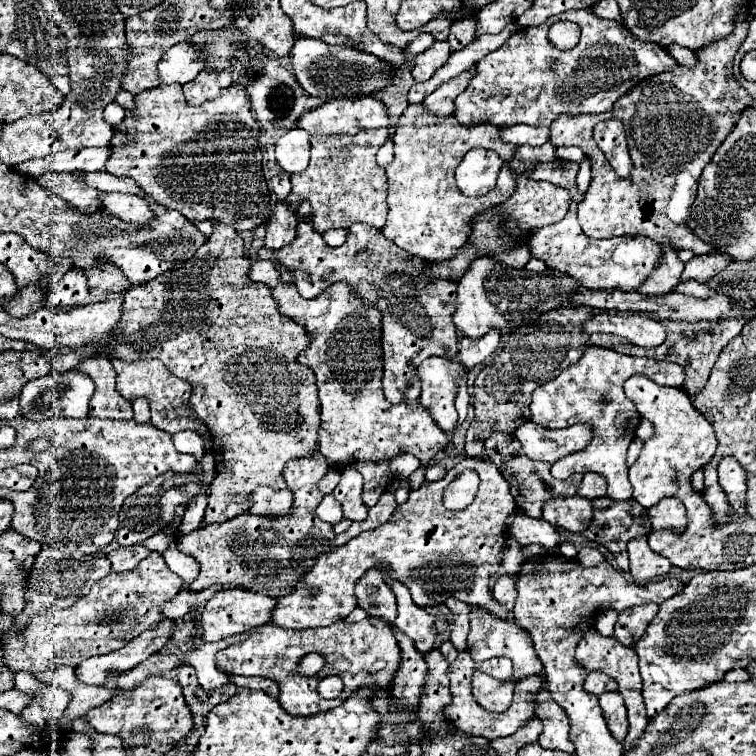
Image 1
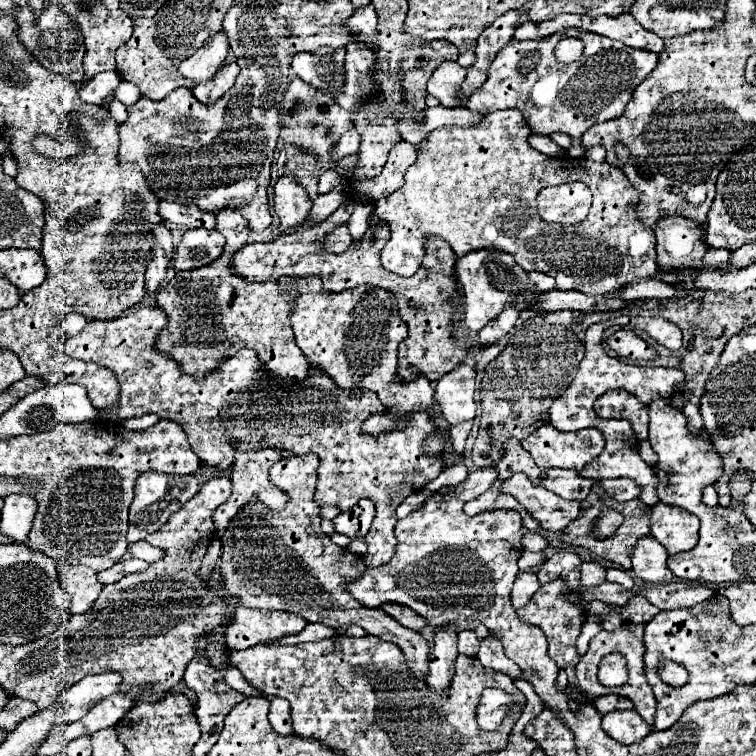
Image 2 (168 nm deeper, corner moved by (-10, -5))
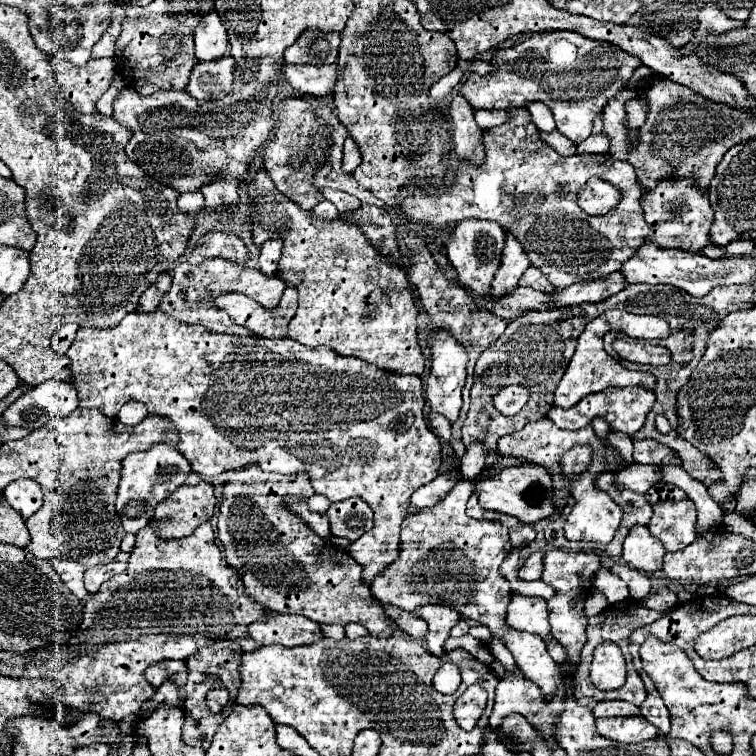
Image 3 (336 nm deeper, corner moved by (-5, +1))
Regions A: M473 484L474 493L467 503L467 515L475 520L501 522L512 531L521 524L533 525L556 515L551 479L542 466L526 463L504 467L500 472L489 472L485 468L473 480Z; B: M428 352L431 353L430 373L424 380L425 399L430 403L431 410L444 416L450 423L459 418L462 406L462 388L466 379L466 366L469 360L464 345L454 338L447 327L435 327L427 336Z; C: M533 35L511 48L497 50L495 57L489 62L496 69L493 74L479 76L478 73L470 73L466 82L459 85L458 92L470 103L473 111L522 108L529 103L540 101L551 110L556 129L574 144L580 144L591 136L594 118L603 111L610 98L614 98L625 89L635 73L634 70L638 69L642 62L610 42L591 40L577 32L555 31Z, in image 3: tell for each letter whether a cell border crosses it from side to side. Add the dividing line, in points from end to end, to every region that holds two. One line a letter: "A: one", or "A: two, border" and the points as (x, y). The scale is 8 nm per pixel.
A: two, border (474, 493), (482, 507), (513, 516), (522, 523)
B: one
C: one

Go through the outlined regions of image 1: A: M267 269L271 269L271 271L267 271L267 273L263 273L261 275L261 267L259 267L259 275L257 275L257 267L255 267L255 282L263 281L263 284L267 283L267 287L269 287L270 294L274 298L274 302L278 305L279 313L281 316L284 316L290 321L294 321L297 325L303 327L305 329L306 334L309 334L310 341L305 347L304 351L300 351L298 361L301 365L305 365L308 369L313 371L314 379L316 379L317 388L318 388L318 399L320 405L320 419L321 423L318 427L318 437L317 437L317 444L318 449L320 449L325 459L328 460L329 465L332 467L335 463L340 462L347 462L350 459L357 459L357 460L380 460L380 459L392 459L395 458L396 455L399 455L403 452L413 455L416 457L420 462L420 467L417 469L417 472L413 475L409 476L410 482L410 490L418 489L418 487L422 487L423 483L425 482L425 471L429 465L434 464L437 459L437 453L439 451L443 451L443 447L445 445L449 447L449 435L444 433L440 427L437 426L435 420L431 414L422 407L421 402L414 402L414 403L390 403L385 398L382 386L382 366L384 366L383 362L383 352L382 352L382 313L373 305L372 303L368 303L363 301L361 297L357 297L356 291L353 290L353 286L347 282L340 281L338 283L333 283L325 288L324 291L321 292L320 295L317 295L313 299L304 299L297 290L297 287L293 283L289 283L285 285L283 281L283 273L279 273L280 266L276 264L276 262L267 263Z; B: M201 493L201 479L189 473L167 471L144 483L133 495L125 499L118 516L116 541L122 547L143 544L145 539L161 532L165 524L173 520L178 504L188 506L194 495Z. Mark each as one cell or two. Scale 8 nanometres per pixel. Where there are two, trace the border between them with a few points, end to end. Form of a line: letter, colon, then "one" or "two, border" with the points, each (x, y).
A: one
B: one

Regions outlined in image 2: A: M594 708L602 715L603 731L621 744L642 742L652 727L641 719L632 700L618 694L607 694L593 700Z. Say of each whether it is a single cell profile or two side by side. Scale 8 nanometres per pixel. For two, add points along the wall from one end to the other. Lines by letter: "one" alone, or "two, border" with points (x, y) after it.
A: two, border (633, 709), (611, 710), (602, 715)

